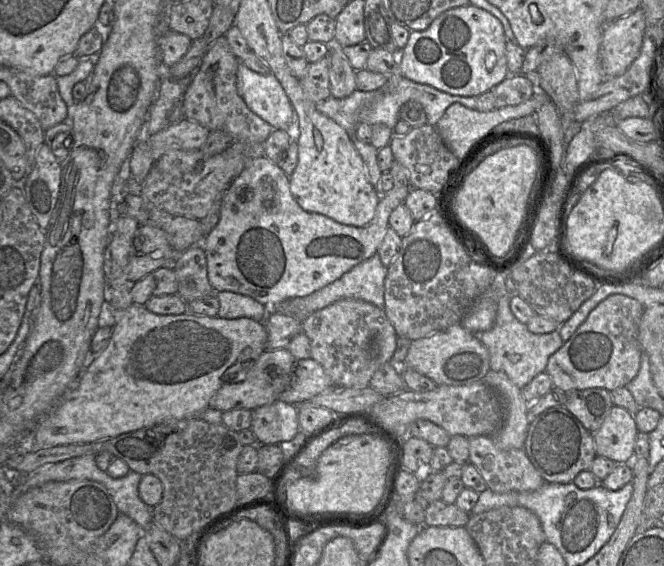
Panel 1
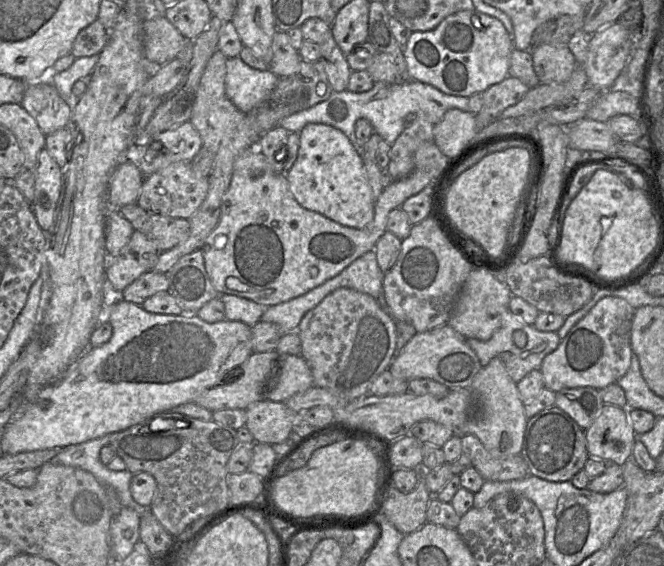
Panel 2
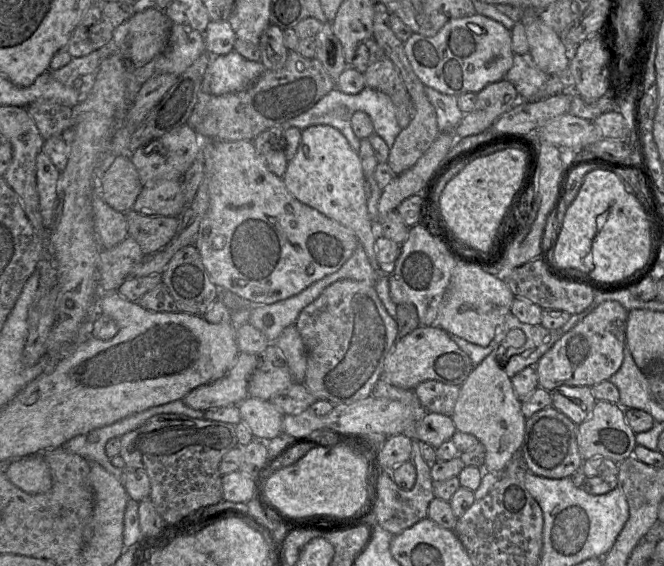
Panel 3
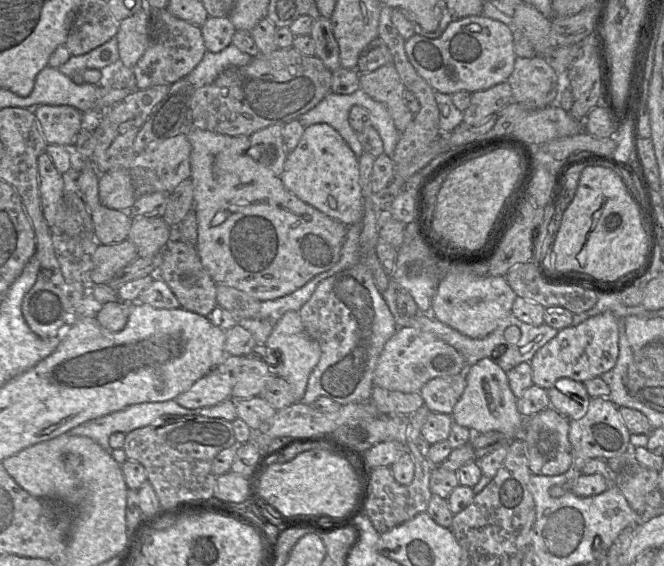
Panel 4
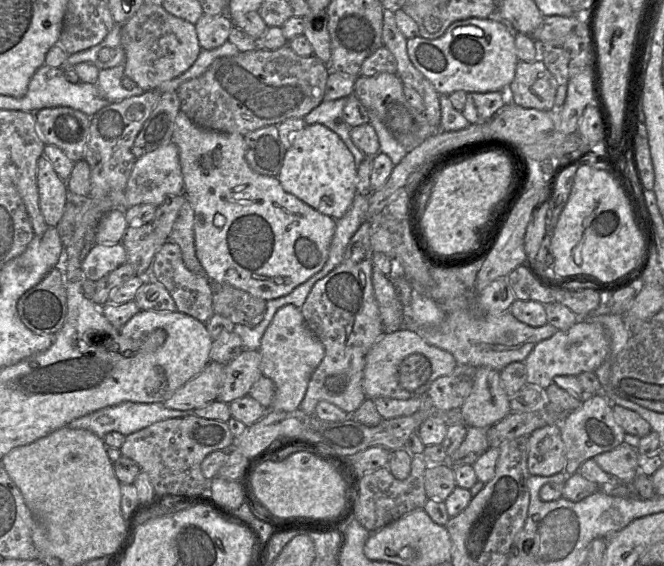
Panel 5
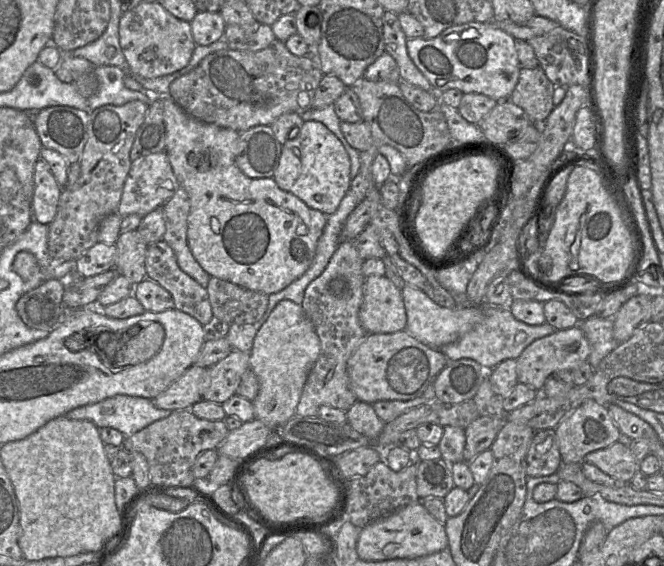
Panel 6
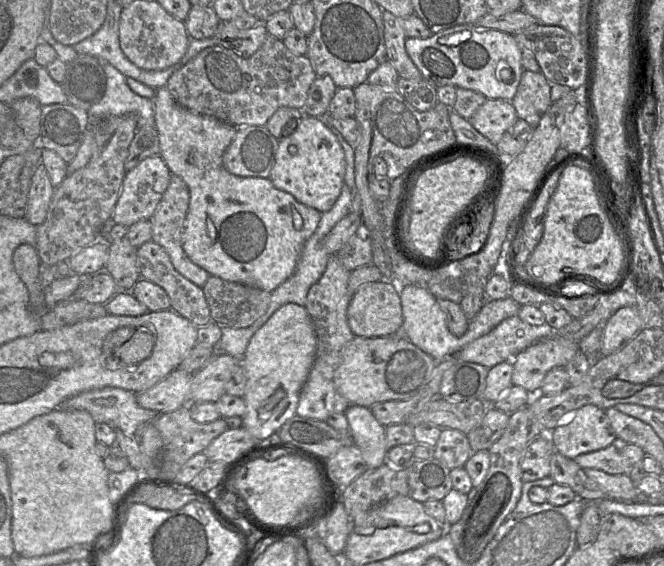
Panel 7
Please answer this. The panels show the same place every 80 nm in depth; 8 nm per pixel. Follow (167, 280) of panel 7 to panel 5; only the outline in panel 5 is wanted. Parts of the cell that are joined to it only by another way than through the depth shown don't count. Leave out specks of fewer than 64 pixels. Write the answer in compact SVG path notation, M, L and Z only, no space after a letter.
M171 240L156 252L150 268L151 278L164 286L176 303L177 310L207 323L213 316L211 281L204 273L194 273L184 264L180 247Z

